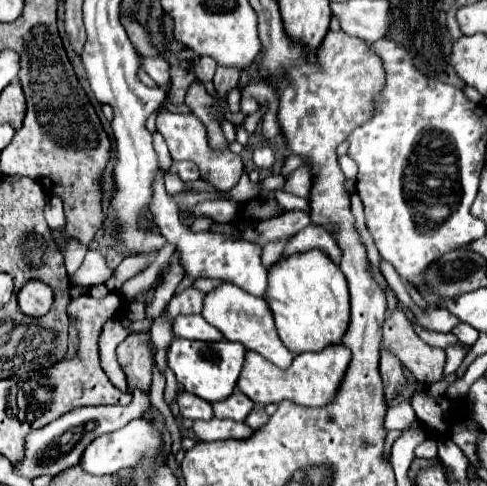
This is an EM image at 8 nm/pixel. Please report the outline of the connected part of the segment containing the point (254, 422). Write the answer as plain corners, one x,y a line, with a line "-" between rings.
254,406
254,410
252,410
252,414
248,414
248,420
244,420
252,430
258,430
262,424
266,424
268,422
268,414
262,410
262,408
258,408
258,406

